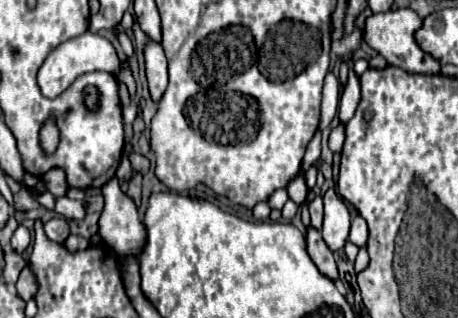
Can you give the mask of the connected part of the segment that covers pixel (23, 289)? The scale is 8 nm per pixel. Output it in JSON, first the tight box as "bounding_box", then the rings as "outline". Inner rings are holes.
{"bounding_box":[16,267,38,301],"outline":[[[24,267],[24,269],[22,269],[20,279],[18,279],[18,283],[16,283],[16,289],[18,289],[18,295],[20,295],[24,301],[34,299],[36,291],[38,291],[38,281],[36,281],[36,275],[32,273],[30,267]]]}

